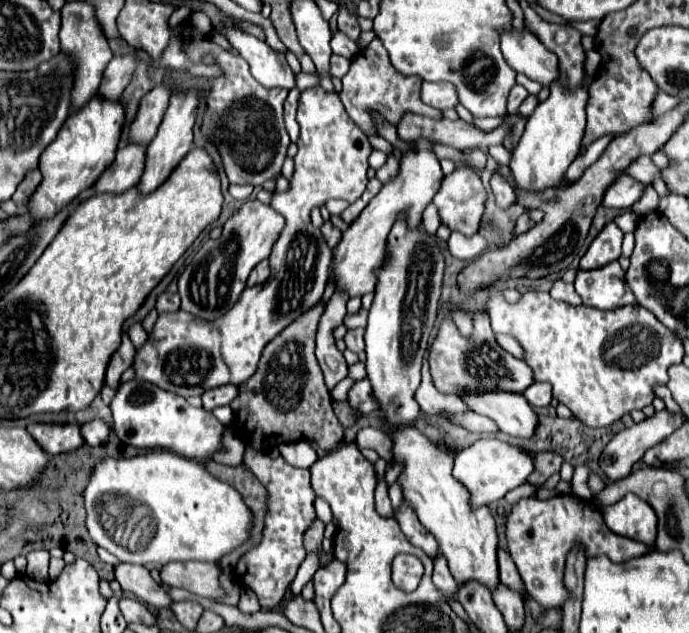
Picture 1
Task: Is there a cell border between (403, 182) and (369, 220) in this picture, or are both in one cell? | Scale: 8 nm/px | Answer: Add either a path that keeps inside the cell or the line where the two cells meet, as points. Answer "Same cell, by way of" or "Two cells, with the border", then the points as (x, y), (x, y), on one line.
Same cell, by way of (392, 203)

